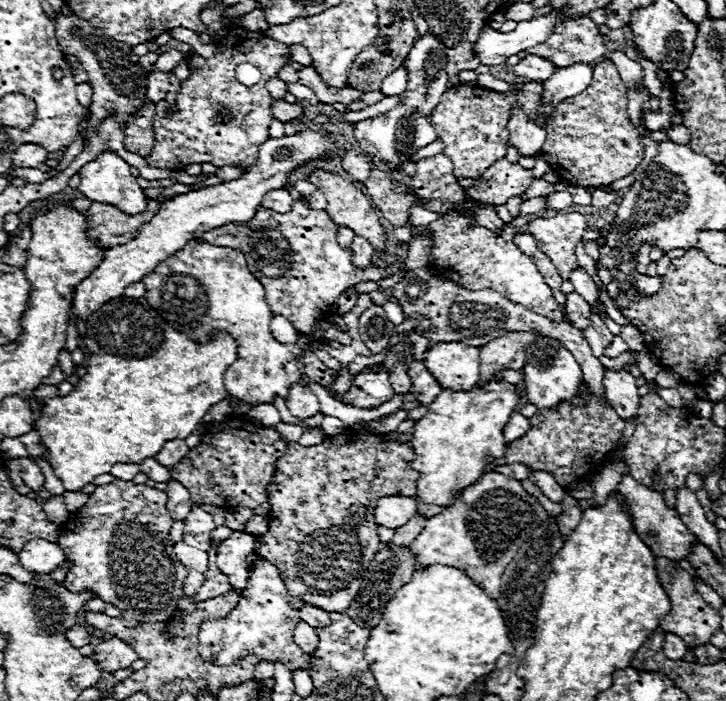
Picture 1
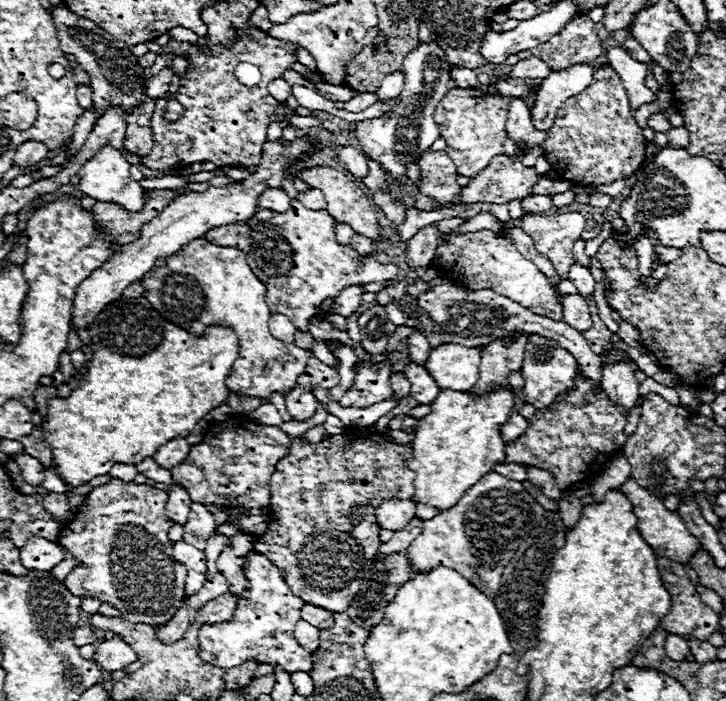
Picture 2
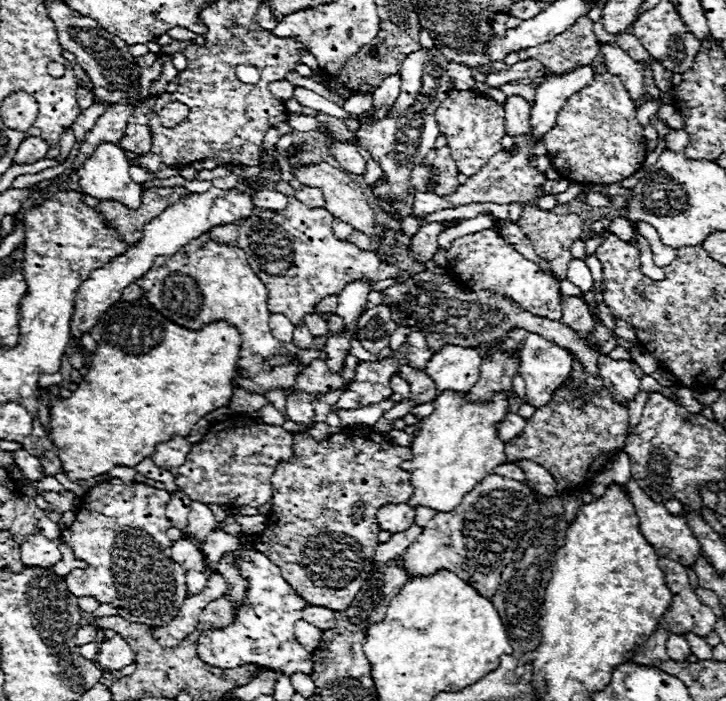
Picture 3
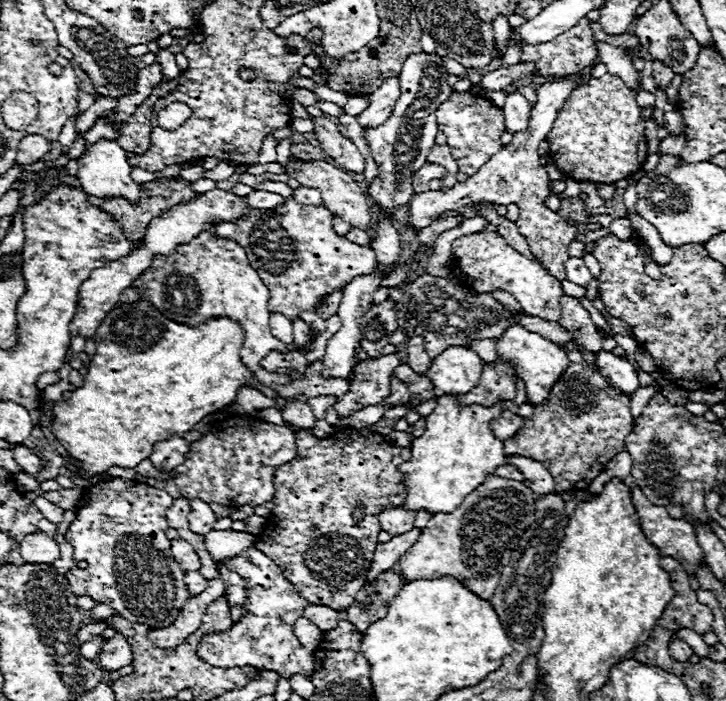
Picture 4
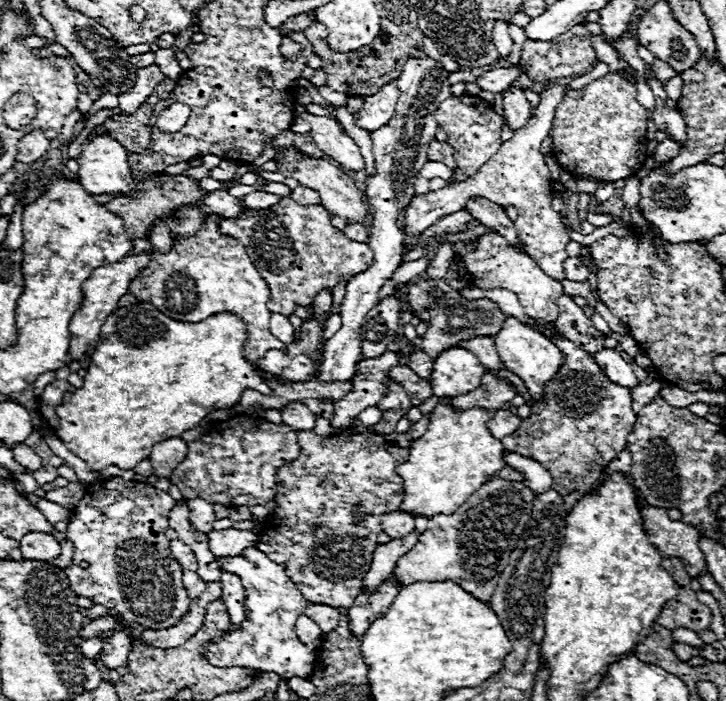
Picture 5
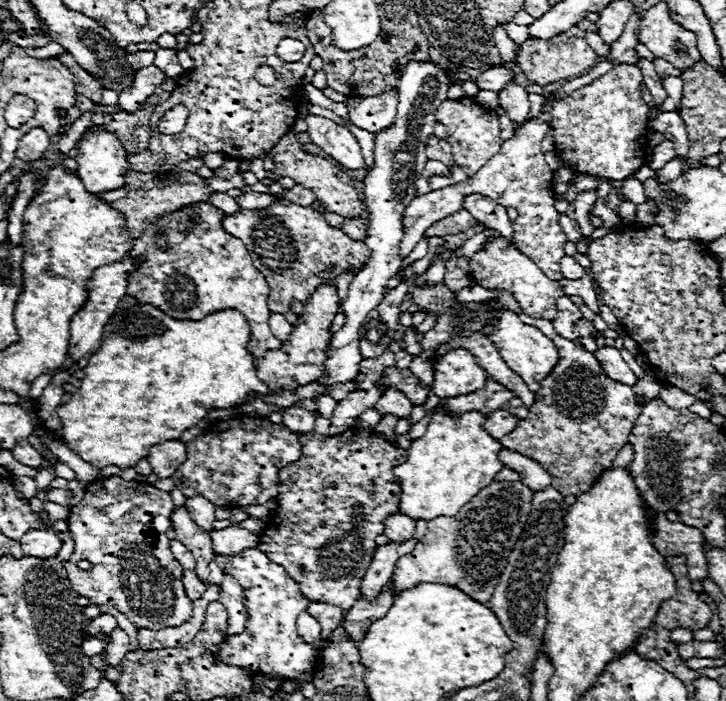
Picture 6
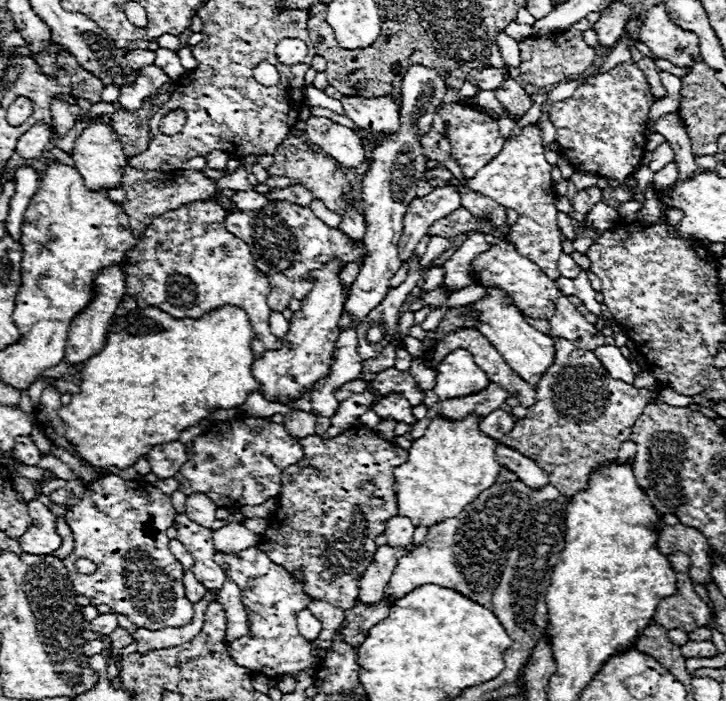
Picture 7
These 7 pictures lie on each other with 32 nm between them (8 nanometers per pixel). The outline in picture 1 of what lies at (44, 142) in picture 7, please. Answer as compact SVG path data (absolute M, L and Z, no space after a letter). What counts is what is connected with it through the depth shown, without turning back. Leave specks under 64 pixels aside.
M22 144L14 158L12 158L12 164L16 168L40 168L44 162L46 162L46 156L48 152L36 144Z

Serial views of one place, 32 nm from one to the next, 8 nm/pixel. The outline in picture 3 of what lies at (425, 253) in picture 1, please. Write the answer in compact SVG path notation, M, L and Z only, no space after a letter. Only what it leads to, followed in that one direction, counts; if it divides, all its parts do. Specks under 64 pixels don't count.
M432 222L428 226L422 226L410 244L410 258L416 264L426 264L428 260L432 260L432 256L436 254L436 236L442 232L440 222Z

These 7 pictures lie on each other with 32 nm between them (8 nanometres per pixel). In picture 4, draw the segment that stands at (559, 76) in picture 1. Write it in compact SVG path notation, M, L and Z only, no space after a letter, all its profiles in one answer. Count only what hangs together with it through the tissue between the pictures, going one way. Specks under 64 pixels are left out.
M584 68L584 72L576 72L576 76L566 76L560 80L550 80L546 84L542 84L536 90L536 104L532 106L532 116L528 122L528 130L526 132L518 132L512 140L510 146L504 146L496 156L492 156L488 160L488 164L484 164L480 168L480 172L476 172L474 176L470 176L466 182L458 182L456 188L448 190L448 192L438 192L438 190L428 190L428 192L420 192L414 194L412 202L410 202L410 220L414 222L416 230L428 226L432 222L432 216L444 212L444 210L458 210L460 206L472 204L472 202L494 202L494 204L518 204L520 206L520 218L516 222L516 226L520 228L520 234L526 236L532 254L544 264L544 268L558 280L566 278L566 268L564 264L568 262L570 254L568 254L568 246L570 242L576 240L578 234L578 226L572 222L570 218L565 218L548 210L542 200L546 196L550 196L548 192L548 174L546 168L540 166L540 156L536 154L538 144L546 138L546 134L550 132L550 128L554 126L556 120L556 112L560 110L560 106L564 104L564 100L570 96L570 92L574 92L578 86L582 86L582 80L588 82L590 76L590 68Z

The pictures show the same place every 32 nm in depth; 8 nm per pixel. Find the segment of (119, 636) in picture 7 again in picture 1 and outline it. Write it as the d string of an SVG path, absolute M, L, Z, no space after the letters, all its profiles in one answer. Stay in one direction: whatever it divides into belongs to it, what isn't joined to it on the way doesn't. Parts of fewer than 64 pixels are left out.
M110 638L108 642L100 642L92 654L92 658L100 664L106 672L116 672L122 668L128 668L134 660L138 660L138 654L120 638Z

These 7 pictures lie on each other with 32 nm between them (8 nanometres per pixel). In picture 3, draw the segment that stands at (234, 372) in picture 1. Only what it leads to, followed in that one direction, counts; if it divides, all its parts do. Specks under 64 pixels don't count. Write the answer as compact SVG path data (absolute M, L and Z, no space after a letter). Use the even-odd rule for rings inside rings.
M202 234L194 238L190 244L182 246L180 252L164 258L156 258L154 268L150 268L136 284L142 286L142 296L168 320L180 324L184 328L200 330L202 324L210 324L216 320L228 320L240 332L242 346L238 368L240 376L236 376L234 388L244 388L248 392L256 392L266 396L270 390L286 390L292 388L296 376L302 372L304 364L286 364L264 368L264 360L270 356L290 356L284 342L276 340L270 334L268 318L270 310L266 306L268 290L262 280L252 272L246 262L246 254L242 248L230 244L216 244ZM168 276L190 276L194 280L164 280Z

